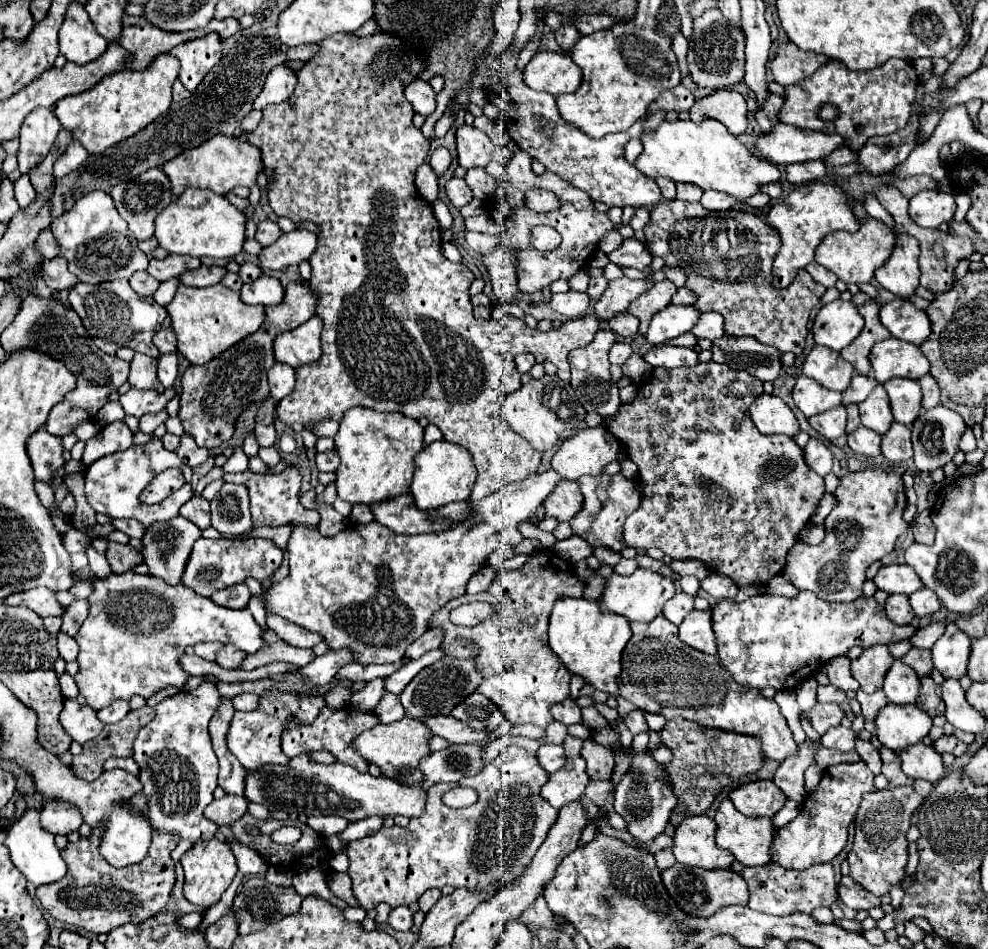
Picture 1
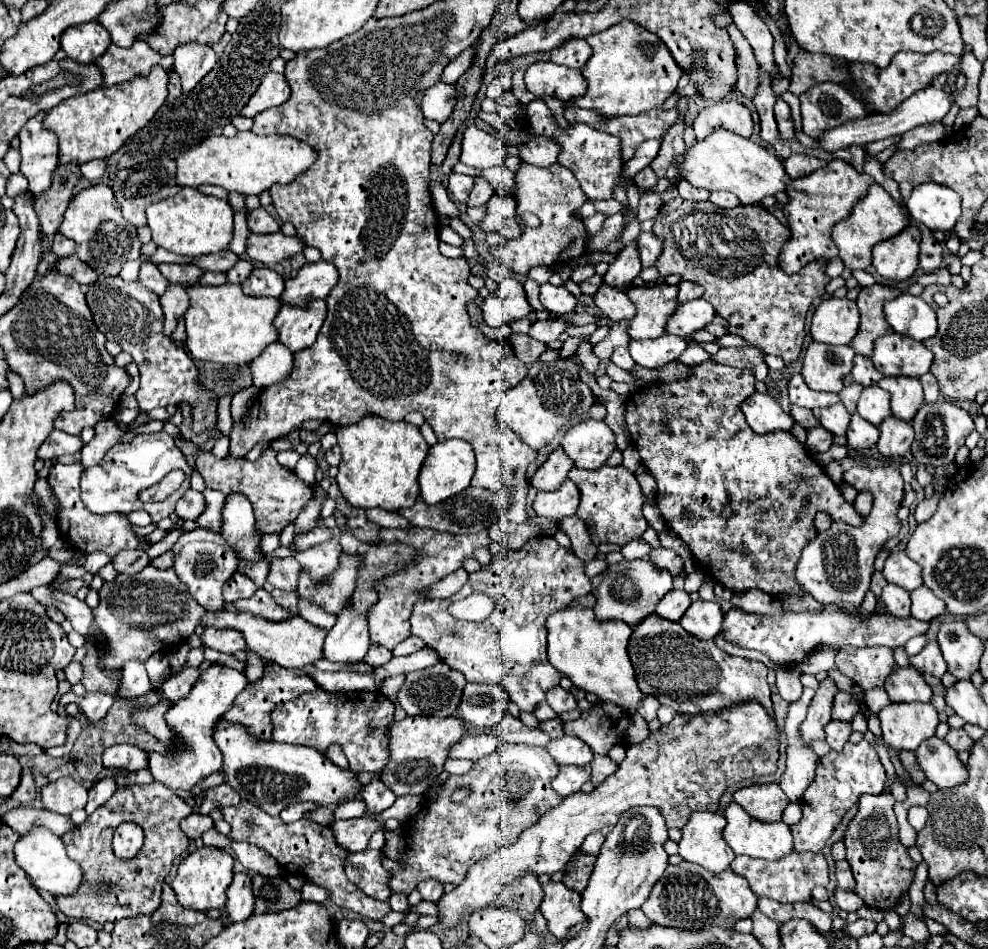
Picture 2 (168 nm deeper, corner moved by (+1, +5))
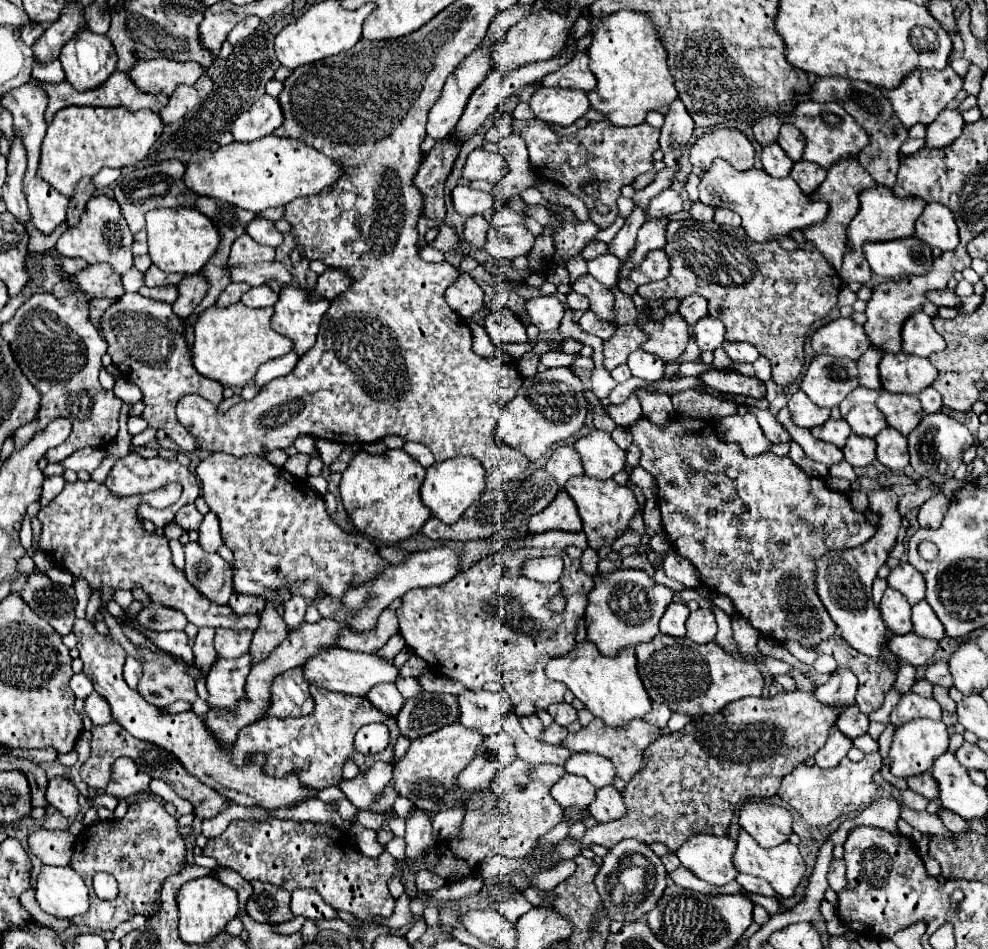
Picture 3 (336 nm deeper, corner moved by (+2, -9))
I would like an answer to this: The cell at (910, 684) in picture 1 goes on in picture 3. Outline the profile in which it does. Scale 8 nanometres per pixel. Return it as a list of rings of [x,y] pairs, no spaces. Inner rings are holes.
[[[909,692],[907,696],[901,698],[897,708],[891,712],[891,722],[895,724],[895,728],[899,728],[915,718],[941,720],[941,706],[935,700],[929,700],[915,692]]]

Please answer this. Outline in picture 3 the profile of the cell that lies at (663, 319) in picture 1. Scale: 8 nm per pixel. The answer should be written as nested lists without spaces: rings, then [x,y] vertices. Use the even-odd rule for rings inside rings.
[[[707,316],[693,326],[693,334],[701,350],[717,350],[725,342],[725,328],[719,320]]]

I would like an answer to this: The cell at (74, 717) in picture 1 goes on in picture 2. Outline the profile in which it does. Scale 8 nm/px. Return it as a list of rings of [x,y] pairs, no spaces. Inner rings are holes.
[[[86,694],[82,698],[78,698],[78,708],[82,710],[82,714],[86,716],[88,724],[90,722],[100,722],[100,718],[104,718],[104,714],[108,714],[110,706],[114,704],[114,696],[110,694]]]

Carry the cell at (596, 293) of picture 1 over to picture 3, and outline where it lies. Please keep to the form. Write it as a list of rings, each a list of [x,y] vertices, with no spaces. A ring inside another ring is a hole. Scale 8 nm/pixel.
[[[569,292],[567,294],[567,306],[571,308],[571,310],[587,310],[589,308],[589,300],[585,298],[585,296],[581,296],[581,294],[577,294],[577,292]]]

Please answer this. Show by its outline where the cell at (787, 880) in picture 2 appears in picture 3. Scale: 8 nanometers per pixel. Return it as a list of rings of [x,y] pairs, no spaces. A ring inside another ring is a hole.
[[[737,874],[735,878],[745,890],[749,892],[755,892],[755,894],[763,894],[763,896],[775,896],[775,890],[761,878],[755,878],[755,876],[749,876],[749,874]]]

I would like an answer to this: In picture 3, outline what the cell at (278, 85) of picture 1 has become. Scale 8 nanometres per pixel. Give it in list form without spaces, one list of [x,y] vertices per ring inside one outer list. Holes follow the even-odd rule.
[[[261,96],[251,110],[239,114],[239,118],[231,124],[231,134],[235,142],[253,142],[273,134],[283,124],[283,112],[277,98]]]

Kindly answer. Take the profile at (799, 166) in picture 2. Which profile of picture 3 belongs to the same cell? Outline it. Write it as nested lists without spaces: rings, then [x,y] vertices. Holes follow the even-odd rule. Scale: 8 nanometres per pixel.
[[[807,160],[795,162],[795,166],[791,170],[791,178],[799,184],[799,188],[805,194],[813,194],[819,188],[819,184],[825,180],[825,176],[827,176],[827,170],[823,170],[817,164],[811,164]]]

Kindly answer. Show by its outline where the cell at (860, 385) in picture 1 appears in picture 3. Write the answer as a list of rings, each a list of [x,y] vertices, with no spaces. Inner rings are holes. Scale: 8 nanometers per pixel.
[[[871,348],[867,350],[867,354],[863,358],[859,358],[857,366],[859,366],[859,384],[871,390],[881,390],[881,382],[879,382],[879,372],[877,372],[877,364],[881,360],[881,352],[879,348]]]

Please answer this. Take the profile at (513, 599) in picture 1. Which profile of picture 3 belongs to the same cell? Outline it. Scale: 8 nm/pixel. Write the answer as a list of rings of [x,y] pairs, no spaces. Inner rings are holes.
[[[531,548],[521,552],[497,552],[481,558],[469,570],[459,572],[459,576],[455,576],[443,586],[417,588],[407,592],[407,596],[403,596],[403,604],[397,608],[399,634],[405,638],[407,646],[429,664],[431,672],[451,680],[459,680],[469,690],[481,690],[485,682],[493,680],[509,694],[513,706],[517,706],[521,700],[531,700],[537,708],[547,708],[549,704],[563,702],[563,694],[567,690],[565,684],[547,678],[547,660],[555,656],[565,656],[565,652],[575,648],[577,622],[585,614],[587,594],[591,588],[593,578],[583,572],[579,560],[571,560],[563,550]],[[541,556],[563,558],[565,568],[563,576],[557,582],[535,582],[523,576],[523,562]],[[557,594],[567,600],[563,612],[553,612],[547,608],[547,602]]]

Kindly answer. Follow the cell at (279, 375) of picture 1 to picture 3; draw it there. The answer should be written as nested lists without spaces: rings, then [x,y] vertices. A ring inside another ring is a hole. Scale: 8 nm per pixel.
[[[289,352],[285,354],[283,358],[277,358],[277,360],[271,360],[271,362],[265,362],[257,374],[255,374],[255,384],[257,386],[265,386],[267,382],[279,378],[279,376],[287,376],[289,372],[293,372],[295,364],[297,364],[299,356],[295,352]]]

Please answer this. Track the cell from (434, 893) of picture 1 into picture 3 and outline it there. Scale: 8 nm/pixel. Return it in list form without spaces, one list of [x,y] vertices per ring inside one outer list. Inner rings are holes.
[[[423,870],[417,874],[417,890],[419,892],[433,892],[445,886],[445,880],[441,876],[435,876],[431,870]]]

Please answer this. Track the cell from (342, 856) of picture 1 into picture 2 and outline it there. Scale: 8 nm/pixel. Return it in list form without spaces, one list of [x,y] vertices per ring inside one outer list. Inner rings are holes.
[[[380,830],[370,838],[370,844],[364,852],[350,854],[344,864],[348,880],[374,900],[388,900],[392,894],[388,888],[390,874],[384,870],[380,860],[384,844],[384,832]]]

